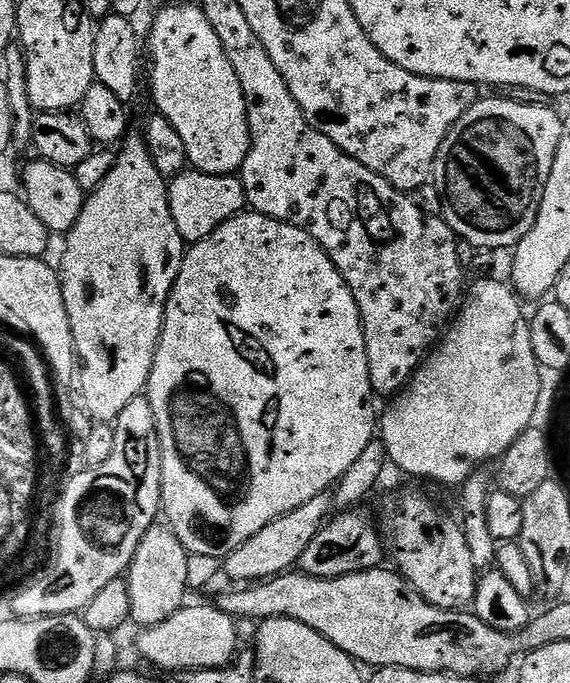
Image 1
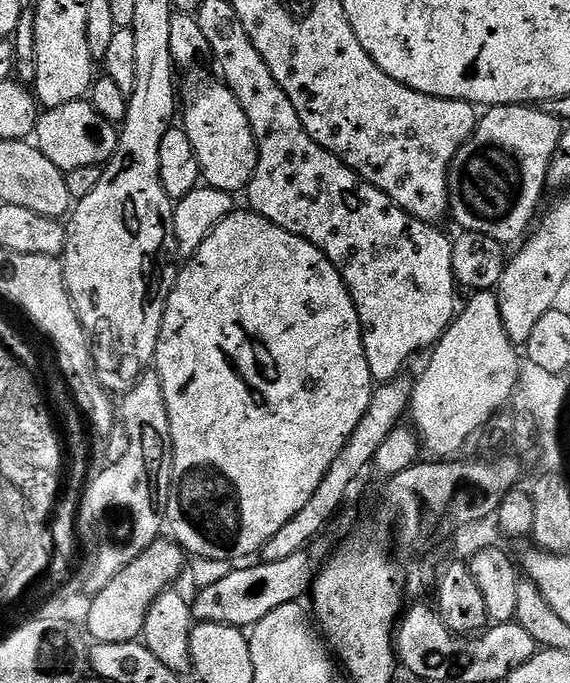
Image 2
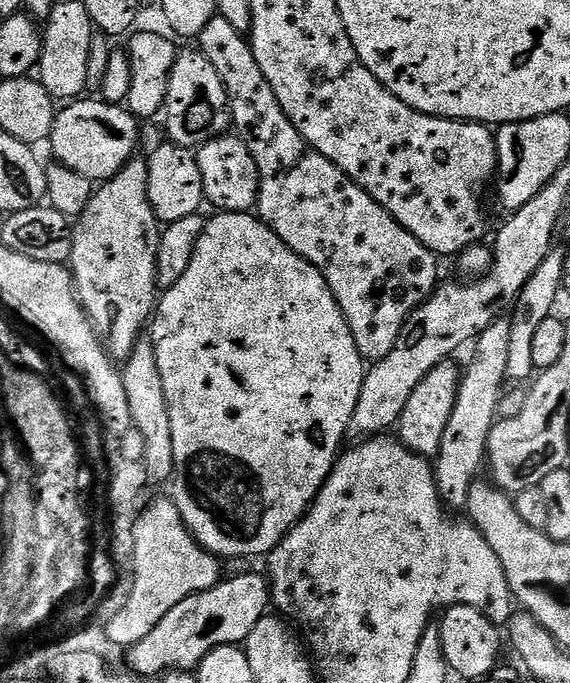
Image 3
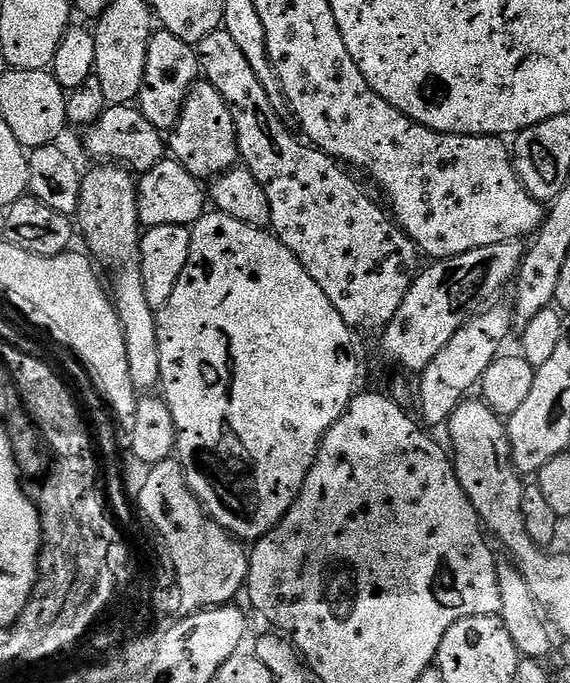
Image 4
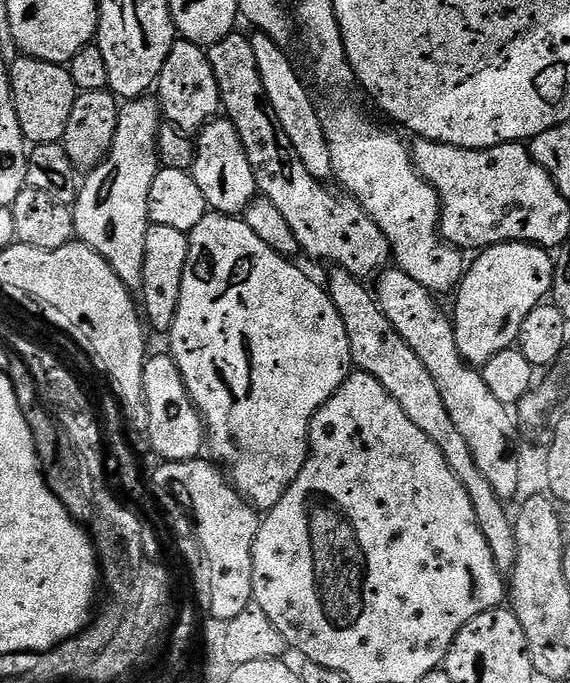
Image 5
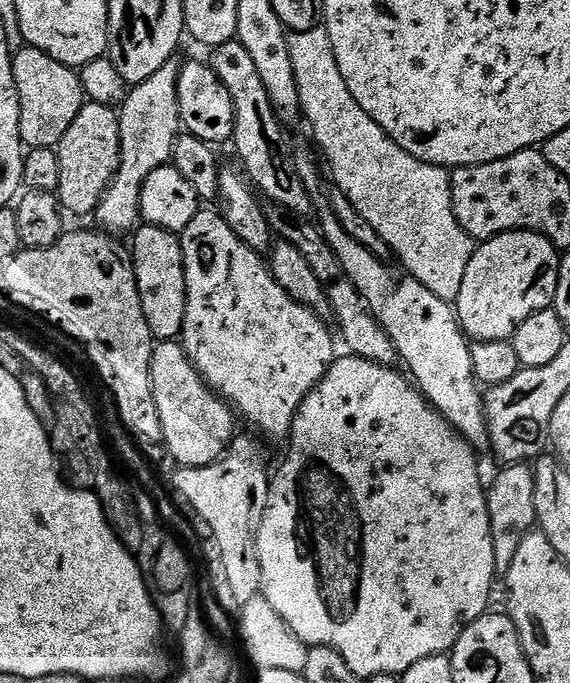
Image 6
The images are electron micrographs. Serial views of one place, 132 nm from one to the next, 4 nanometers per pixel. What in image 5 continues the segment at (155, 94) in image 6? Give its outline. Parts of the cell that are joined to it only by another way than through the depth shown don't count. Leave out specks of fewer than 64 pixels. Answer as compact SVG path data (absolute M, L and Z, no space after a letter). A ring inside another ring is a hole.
M141 98L120 104L118 126L114 130L114 142L106 154L106 158L97 168L91 169L88 176L83 177L76 193L76 202L71 205L76 236L79 243L90 246L106 262L110 262L110 270L122 278L122 282L130 290L140 290L144 287L144 267L146 266L146 234L148 233L148 211L150 210L150 185L160 173L162 167L158 154L158 134L162 123L160 105L155 99Z

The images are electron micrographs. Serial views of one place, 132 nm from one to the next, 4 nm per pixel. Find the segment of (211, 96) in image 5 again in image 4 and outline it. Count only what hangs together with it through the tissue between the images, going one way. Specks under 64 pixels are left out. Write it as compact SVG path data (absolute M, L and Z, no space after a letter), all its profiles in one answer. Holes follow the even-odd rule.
M163 30L152 35L150 50L146 60L146 74L138 97L141 114L157 128L160 133L171 133L180 120L184 103L188 101L192 87L201 79L202 67L199 51L182 38Z

